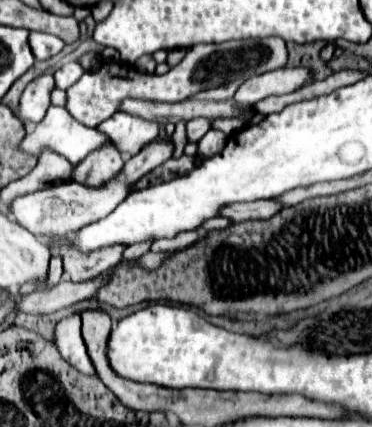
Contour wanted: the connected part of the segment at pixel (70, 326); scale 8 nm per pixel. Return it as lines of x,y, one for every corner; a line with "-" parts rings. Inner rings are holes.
70,315
66,319
62,319
58,325
56,325
56,347
60,347
60,355
76,369
80,371
82,375
96,375
96,369
86,353
86,345
84,345
84,339
80,335
80,315

